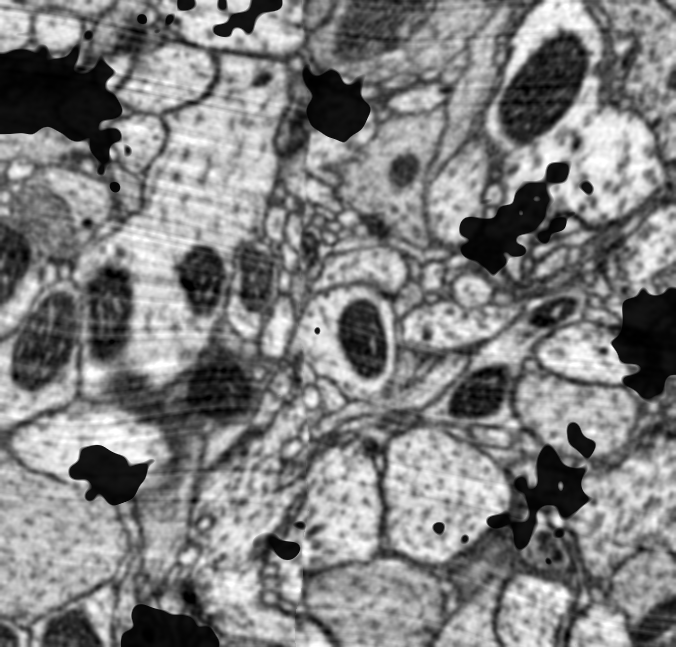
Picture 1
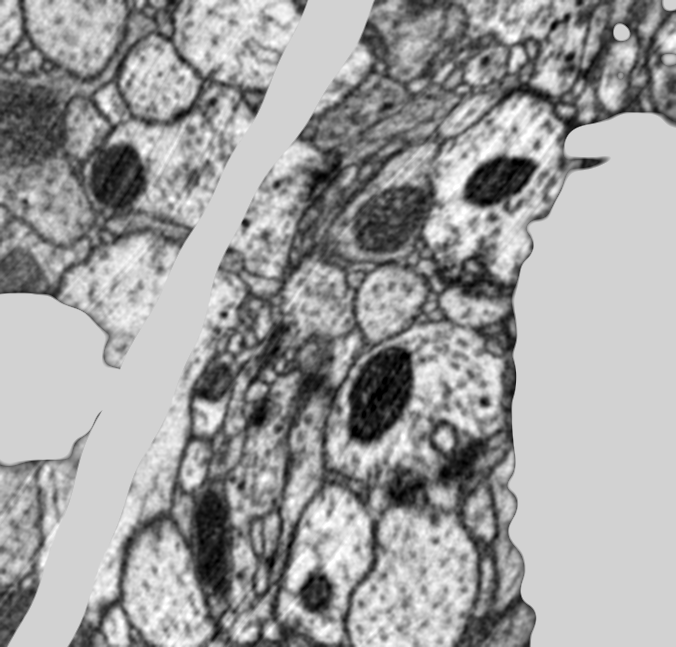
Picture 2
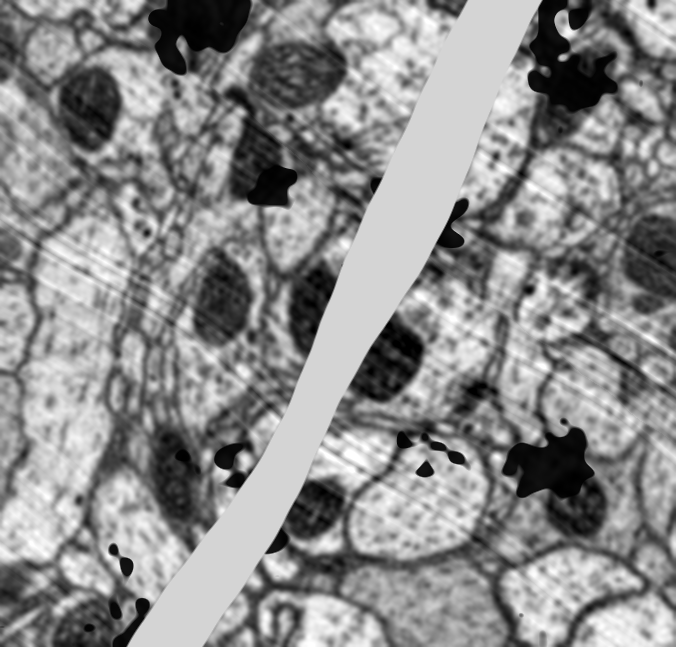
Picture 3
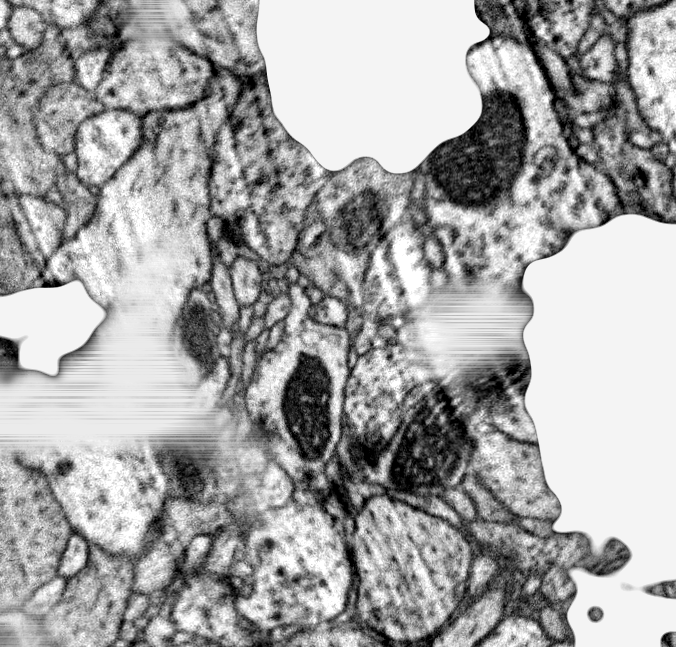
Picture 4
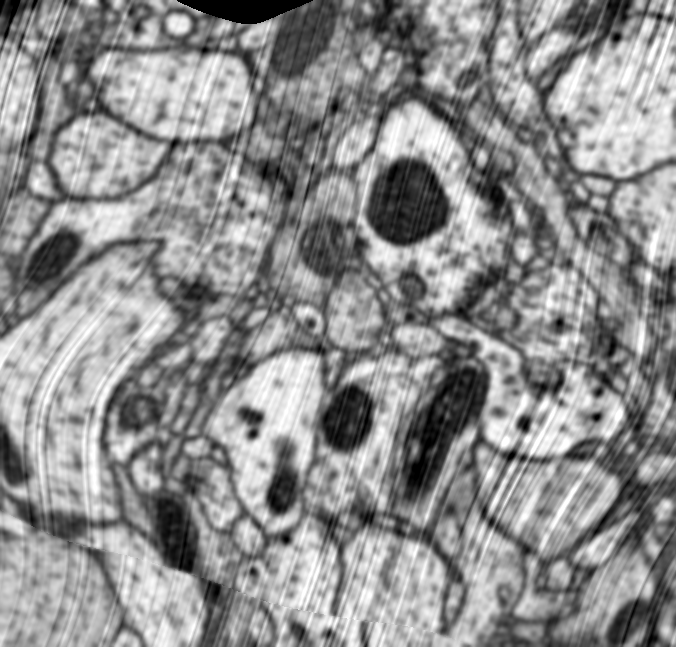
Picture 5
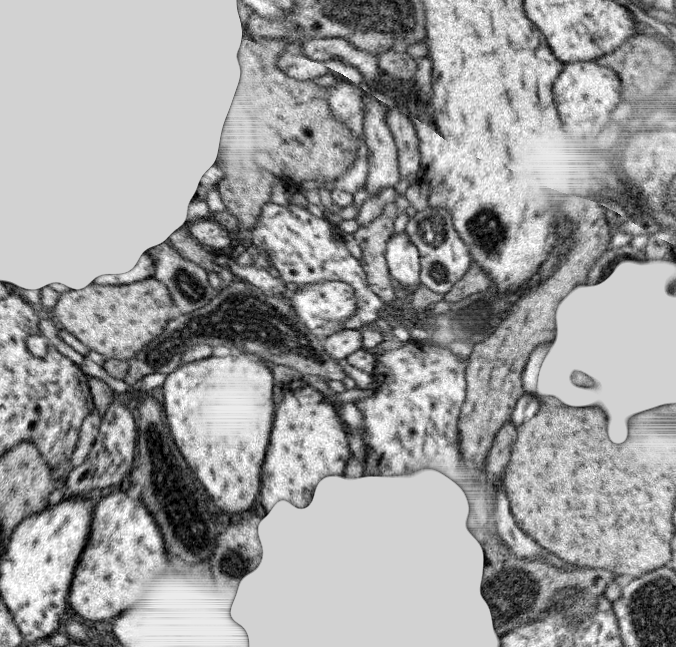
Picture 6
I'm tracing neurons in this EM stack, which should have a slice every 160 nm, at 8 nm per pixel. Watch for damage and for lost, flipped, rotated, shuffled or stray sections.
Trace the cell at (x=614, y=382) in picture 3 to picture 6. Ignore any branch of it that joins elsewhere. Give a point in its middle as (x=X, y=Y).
(x=113, y=321)

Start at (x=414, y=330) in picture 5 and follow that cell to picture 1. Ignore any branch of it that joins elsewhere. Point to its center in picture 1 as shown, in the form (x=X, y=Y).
(x=471, y=291)

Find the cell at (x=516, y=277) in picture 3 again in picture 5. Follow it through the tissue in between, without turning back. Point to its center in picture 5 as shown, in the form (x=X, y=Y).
(x=493, y=586)

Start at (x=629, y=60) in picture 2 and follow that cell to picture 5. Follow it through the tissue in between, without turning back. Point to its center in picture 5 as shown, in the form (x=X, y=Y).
(x=555, y=45)

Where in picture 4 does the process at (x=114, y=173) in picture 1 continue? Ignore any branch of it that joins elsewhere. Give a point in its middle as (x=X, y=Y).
(x=83, y=203)

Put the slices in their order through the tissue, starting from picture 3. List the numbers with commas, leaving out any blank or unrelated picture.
3, 2, 5, 4, 1, 6

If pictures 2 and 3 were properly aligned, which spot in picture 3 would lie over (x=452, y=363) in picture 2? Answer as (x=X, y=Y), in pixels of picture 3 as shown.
(x=451, y=314)

